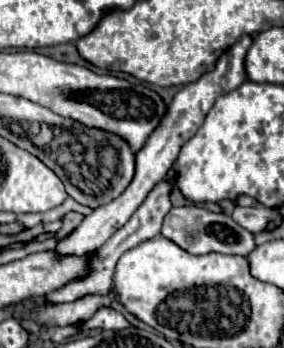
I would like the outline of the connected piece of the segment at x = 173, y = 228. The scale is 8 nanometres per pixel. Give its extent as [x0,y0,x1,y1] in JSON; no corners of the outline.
[162,206,254,256]

